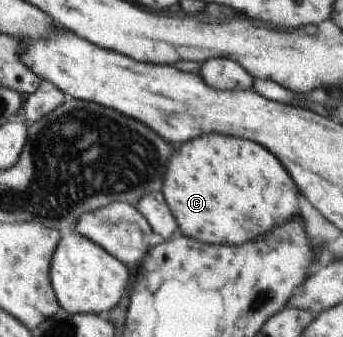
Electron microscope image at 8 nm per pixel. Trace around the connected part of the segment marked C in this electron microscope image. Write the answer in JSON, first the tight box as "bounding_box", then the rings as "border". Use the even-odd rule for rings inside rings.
{"bounding_box":[162,135,298,245],"border":[[[200,135],[188,143],[178,145],[174,155],[168,157],[164,171],[162,195],[182,235],[198,239],[202,243],[226,243],[240,245],[268,231],[270,227],[284,223],[298,211],[296,187],[288,173],[282,169],[278,159],[264,147],[238,137],[228,135]]]}

